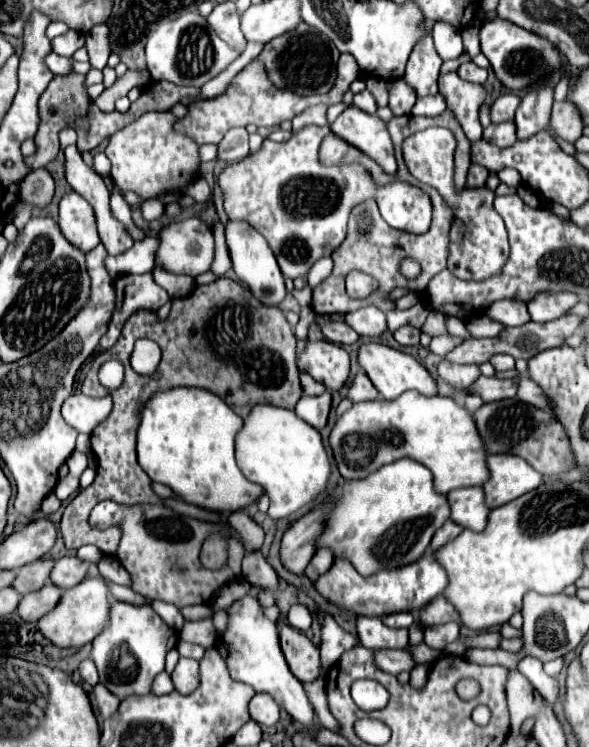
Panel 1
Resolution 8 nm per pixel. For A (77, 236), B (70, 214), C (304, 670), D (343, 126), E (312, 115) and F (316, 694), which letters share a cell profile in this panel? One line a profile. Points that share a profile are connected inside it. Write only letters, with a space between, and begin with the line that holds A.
A B
C
D
E
F

